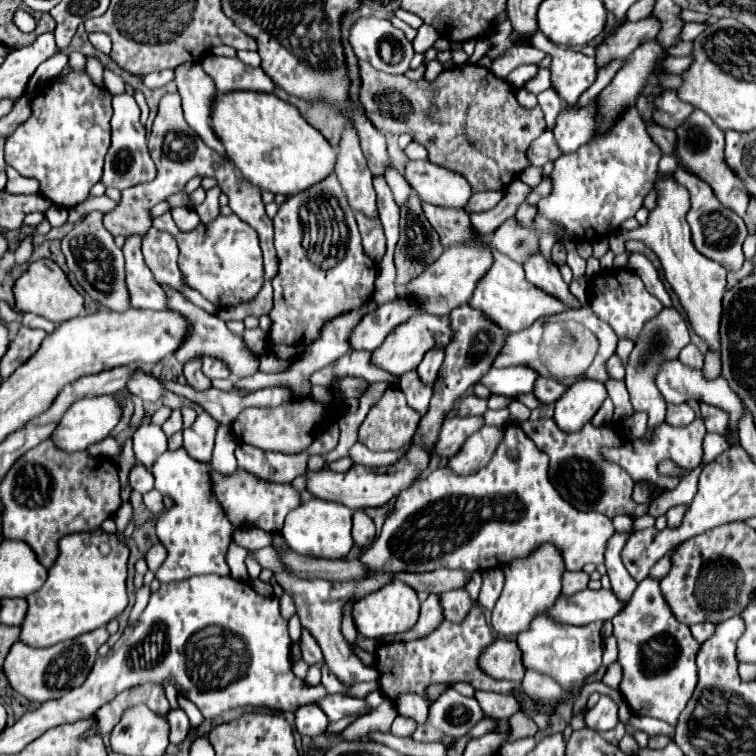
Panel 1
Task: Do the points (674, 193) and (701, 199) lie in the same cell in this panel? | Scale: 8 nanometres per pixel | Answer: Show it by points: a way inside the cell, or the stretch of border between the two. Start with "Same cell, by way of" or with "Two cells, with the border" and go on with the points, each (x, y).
Two cells, with the border (674, 173), (676, 181), (688, 189), (691, 207), (686, 219), (688, 220), (691, 238), (696, 249), (705, 258), (720, 263), (727, 272)

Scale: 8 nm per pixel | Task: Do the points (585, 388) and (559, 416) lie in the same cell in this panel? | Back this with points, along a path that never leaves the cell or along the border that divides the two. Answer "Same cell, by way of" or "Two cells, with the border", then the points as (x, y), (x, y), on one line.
Same cell, by way of (571, 417)

